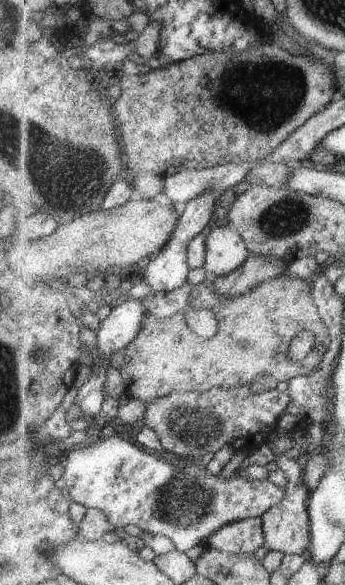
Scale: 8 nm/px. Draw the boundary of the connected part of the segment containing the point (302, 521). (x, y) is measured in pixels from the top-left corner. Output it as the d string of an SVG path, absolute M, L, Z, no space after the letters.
M282 456L280 458L280 468L288 474L290 484L285 486L287 491L283 502L275 505L268 510L261 518L263 519L263 530L265 535L265 544L268 551L279 551L284 555L306 555L309 557L311 546L311 519L309 518L309 498L310 490L305 484L305 470L296 462L288 460Z

